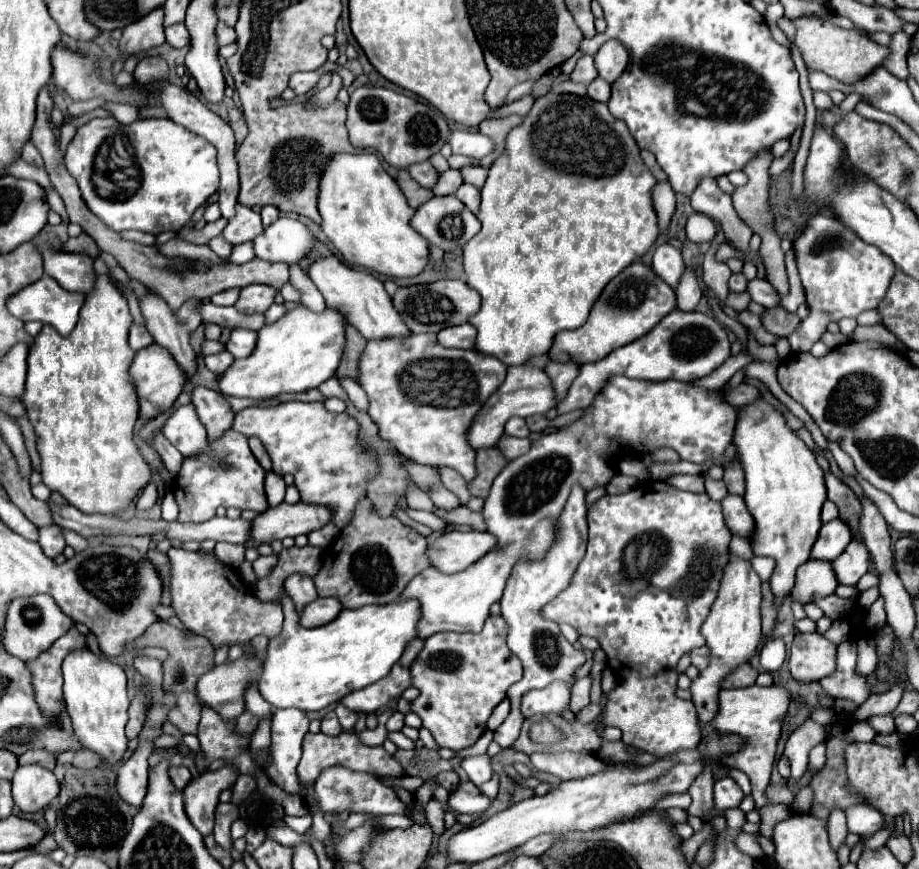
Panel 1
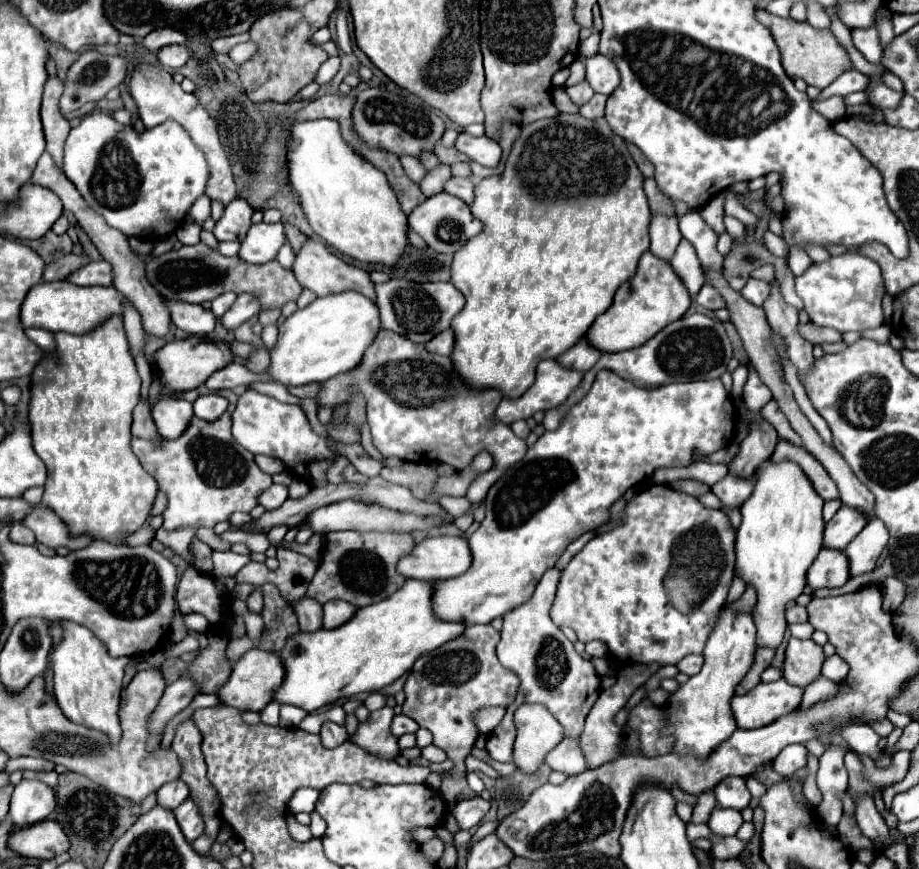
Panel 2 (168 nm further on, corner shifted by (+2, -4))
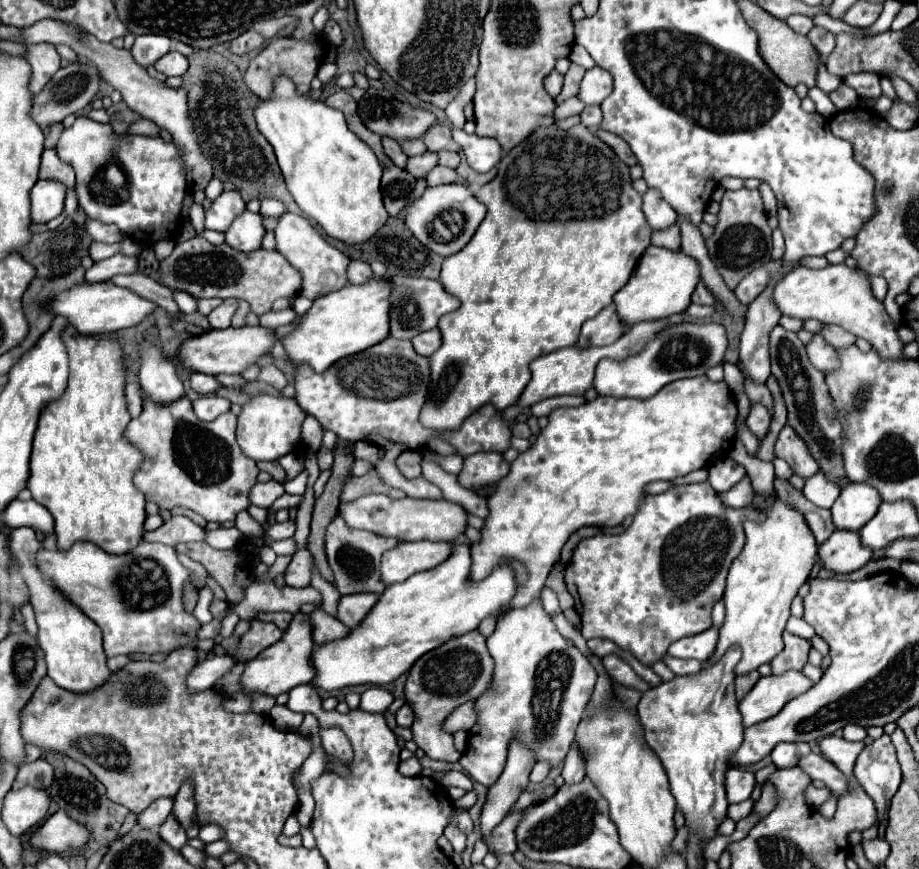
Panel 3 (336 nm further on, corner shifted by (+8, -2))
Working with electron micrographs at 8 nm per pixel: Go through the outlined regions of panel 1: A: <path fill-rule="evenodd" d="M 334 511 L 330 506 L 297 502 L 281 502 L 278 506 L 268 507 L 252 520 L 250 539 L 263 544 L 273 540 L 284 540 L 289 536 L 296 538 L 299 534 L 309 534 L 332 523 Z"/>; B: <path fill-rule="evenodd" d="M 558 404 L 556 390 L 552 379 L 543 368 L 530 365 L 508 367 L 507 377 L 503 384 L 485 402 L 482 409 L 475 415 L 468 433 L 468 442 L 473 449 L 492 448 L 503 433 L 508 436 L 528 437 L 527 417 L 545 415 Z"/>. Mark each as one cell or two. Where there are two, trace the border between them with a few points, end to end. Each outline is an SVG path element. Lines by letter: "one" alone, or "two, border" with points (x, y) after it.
A: one
B: two, border (525, 419), (520, 416), (512, 416), (504, 424), (504, 432)

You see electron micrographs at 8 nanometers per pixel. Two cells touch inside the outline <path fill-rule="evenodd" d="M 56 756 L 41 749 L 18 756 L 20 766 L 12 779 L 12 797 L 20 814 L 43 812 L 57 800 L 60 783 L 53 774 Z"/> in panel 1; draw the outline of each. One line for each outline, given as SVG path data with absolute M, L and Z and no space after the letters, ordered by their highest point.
M29 750L18 756L18 763L20 766L26 764L41 765L46 770L53 771L56 765L56 756L56 753L47 752L47 750Z
M26 764L17 767L12 779L14 807L20 814L36 814L54 804L60 792L60 783L53 771L41 765Z

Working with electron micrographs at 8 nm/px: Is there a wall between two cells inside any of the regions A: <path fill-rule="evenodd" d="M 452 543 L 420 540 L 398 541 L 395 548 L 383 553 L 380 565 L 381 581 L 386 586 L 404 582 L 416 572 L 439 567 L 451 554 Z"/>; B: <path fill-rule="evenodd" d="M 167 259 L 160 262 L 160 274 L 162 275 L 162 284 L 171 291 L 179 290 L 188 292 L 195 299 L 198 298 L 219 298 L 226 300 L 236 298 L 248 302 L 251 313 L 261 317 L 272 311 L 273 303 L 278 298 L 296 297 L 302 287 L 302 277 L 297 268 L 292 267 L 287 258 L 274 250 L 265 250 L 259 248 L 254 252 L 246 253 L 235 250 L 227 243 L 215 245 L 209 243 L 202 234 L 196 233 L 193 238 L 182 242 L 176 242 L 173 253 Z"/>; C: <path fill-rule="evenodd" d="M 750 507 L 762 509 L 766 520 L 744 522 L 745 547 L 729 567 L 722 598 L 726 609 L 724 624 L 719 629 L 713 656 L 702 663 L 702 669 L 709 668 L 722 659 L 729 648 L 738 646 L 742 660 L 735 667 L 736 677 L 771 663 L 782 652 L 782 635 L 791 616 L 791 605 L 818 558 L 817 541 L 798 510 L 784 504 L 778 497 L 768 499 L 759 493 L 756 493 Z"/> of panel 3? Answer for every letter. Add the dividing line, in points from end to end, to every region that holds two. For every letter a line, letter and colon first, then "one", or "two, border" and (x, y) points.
A: one
B: one
C: one

